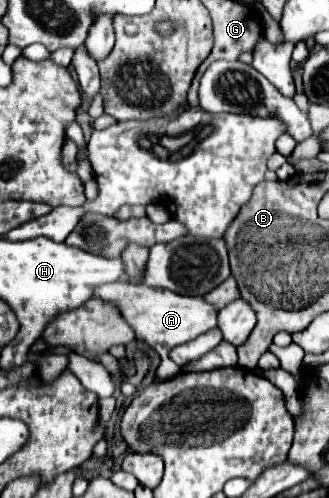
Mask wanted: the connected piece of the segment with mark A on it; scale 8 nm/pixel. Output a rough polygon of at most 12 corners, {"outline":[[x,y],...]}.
{"outline":[[127,280],[99,286],[137,340],[159,354],[155,376],[181,370],[171,348],[219,328],[201,296]]}

